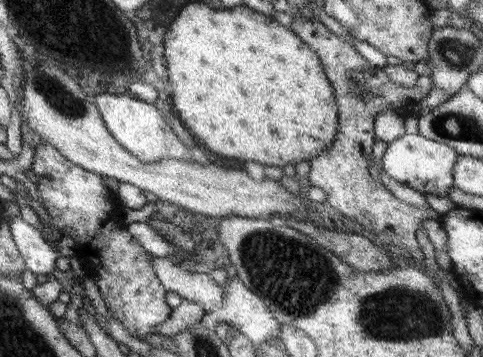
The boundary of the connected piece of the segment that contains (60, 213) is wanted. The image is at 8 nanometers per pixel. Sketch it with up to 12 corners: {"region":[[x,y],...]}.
{"region":[[34,150],[36,191],[130,335],[171,316],[100,174]]}

